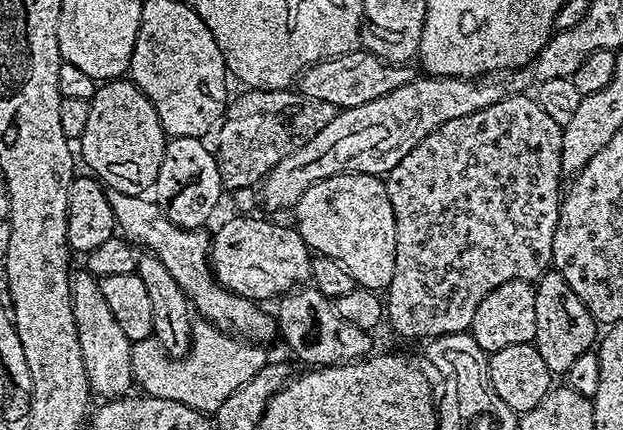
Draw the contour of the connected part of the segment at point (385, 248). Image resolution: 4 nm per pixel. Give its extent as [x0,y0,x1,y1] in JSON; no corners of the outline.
[296,173,396,291]

